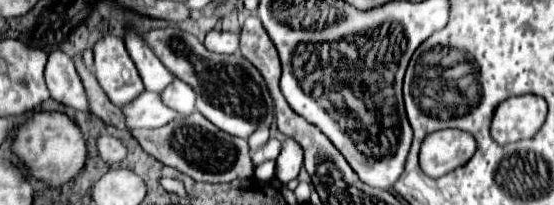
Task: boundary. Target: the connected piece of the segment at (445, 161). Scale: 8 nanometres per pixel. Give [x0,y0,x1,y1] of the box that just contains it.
[419,129,477,177]

